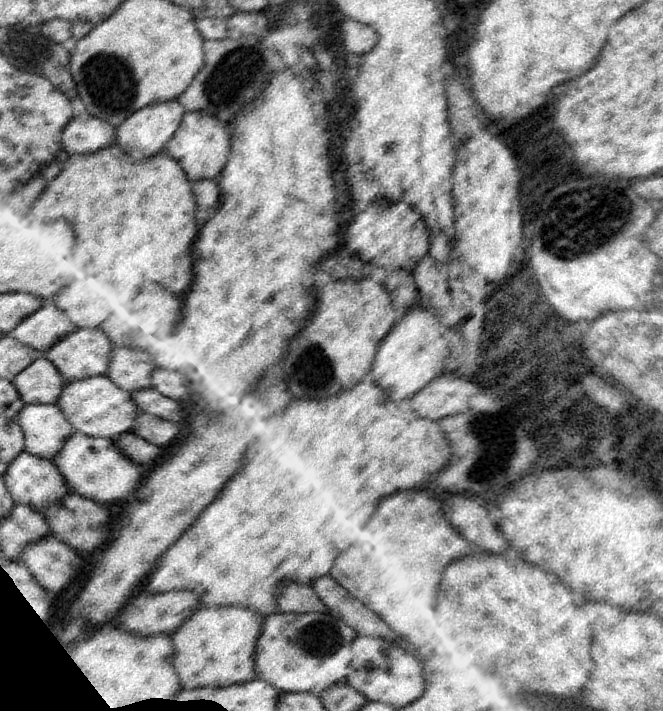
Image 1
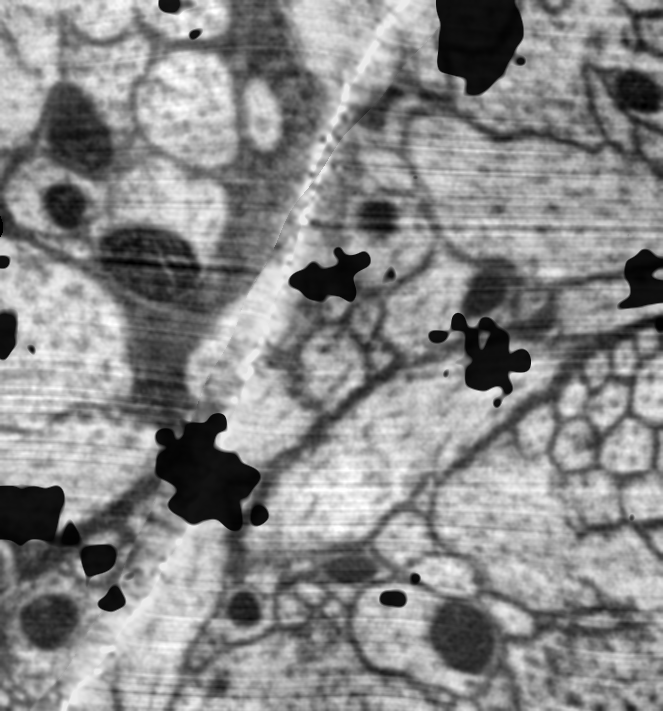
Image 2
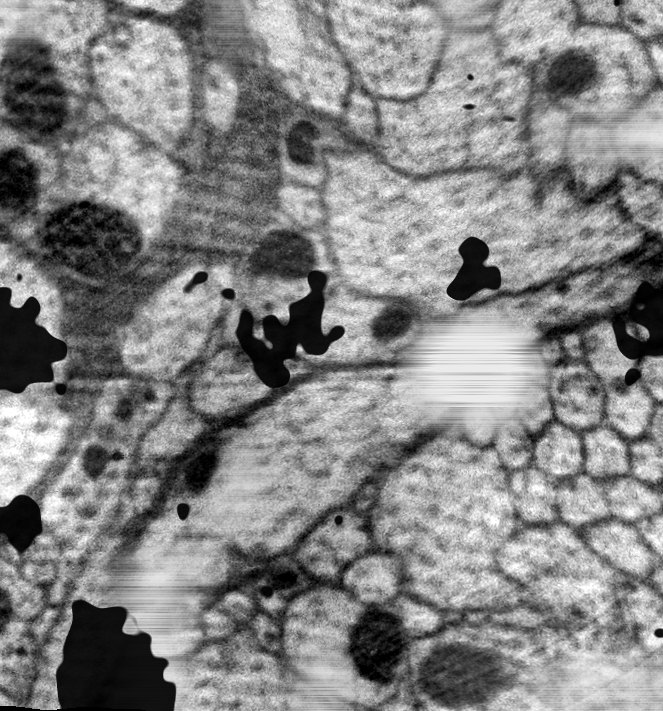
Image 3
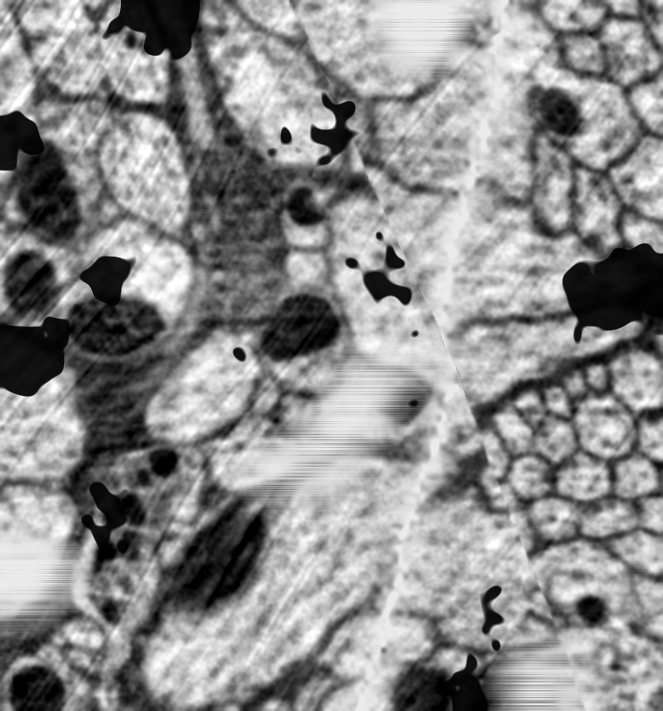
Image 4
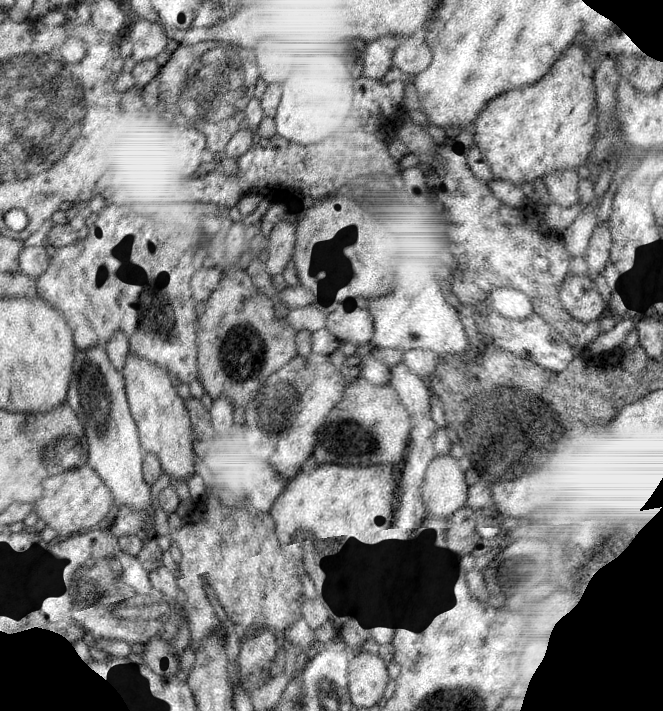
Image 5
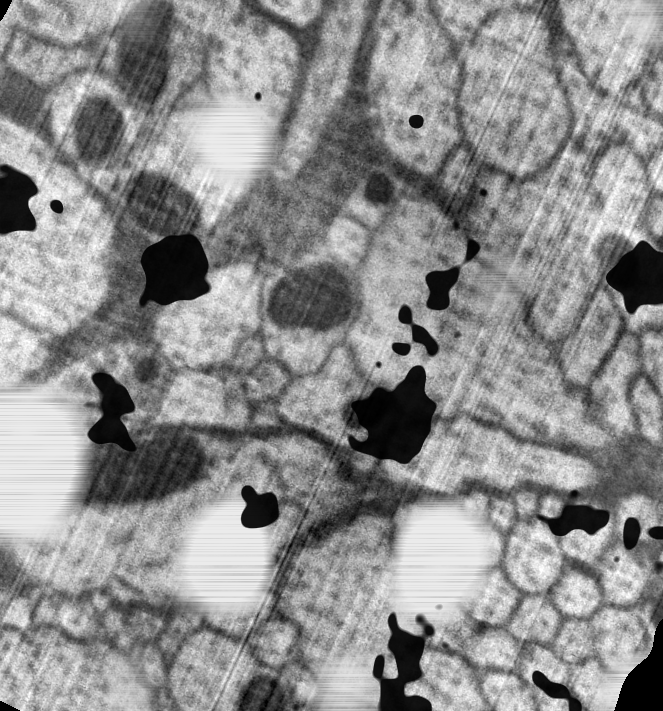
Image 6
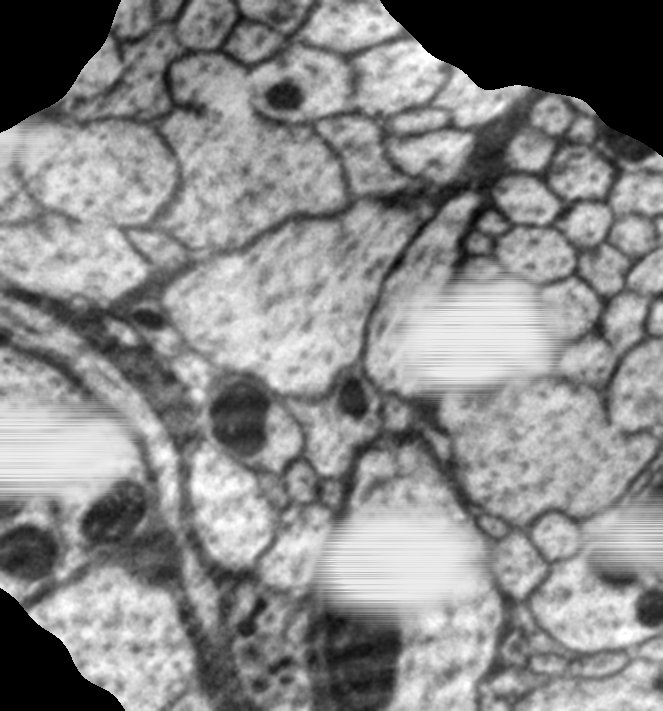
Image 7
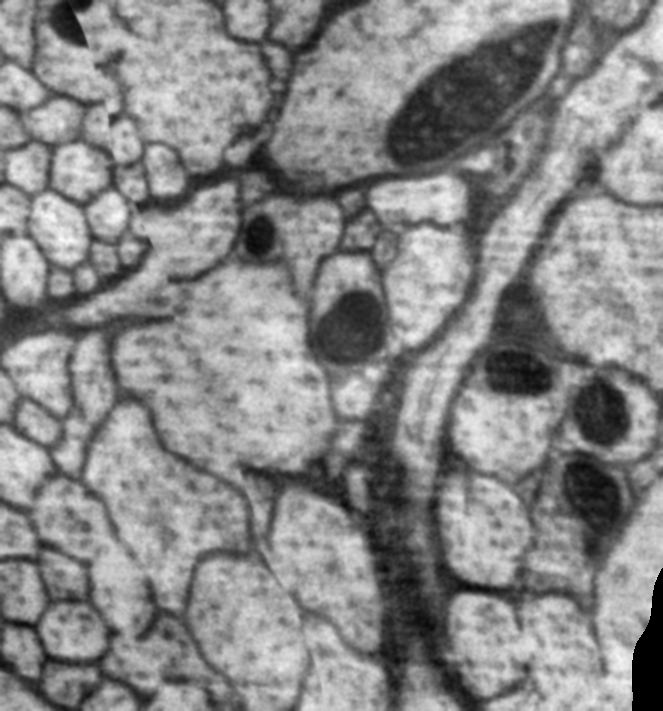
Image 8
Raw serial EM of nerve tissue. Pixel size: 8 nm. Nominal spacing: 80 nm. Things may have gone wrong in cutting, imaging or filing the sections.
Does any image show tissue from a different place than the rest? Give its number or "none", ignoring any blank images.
5

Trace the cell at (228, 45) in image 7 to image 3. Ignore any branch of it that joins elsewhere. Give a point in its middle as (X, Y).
(602, 3)

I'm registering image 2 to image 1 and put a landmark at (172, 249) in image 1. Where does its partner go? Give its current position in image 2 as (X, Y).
(485, 472)

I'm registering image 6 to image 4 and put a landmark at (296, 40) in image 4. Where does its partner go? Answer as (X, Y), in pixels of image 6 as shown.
(465, 45)

